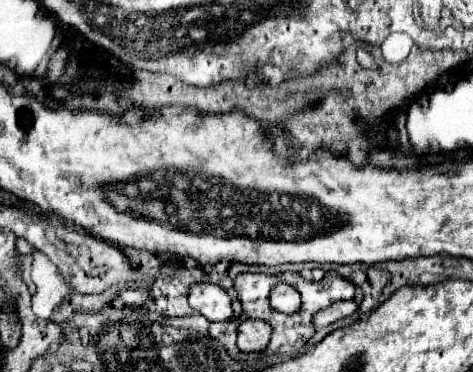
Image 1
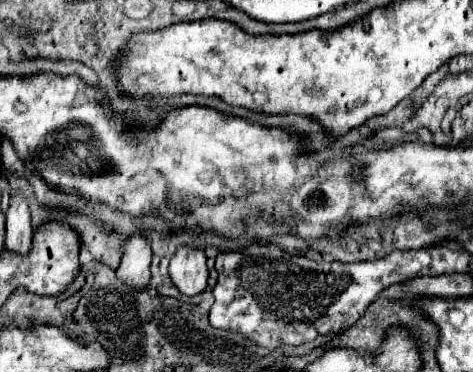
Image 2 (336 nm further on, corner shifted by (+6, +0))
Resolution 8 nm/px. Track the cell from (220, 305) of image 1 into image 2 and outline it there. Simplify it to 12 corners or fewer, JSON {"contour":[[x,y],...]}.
{"contour":[[180,247],[170,279],[186,297],[208,291],[204,251]]}

